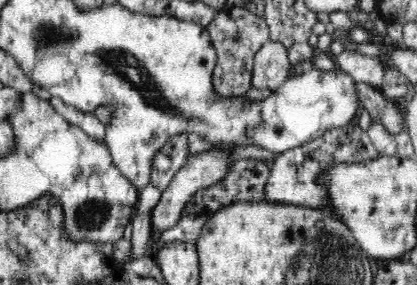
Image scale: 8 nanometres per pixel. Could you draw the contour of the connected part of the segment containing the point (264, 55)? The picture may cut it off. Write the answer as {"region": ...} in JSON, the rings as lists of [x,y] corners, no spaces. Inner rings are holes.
{"region":[[[265,42],[257,51],[253,64],[253,88],[275,91],[290,77],[288,48],[281,42]]]}

